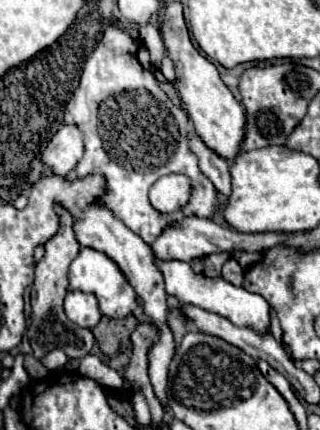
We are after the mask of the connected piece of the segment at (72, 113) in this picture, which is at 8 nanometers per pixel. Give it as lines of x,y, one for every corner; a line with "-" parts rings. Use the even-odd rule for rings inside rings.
109,27
103,35
103,39
99,41
99,45
95,47
93,55
87,59
83,73
81,73
81,83
75,89
73,97
69,99
67,107
65,107
65,117
63,123
65,125
75,125
81,129
83,133
83,141
85,141
85,155
83,159
77,163
77,167
67,175
69,181
75,179
83,179
87,175
103,175
105,177
105,195
99,197
99,203
107,209
111,209
115,213
115,217
119,217
133,233
137,233
147,245
151,245
155,241
155,237
159,237
159,233
163,233
163,229
167,229
167,225
171,225
171,221
179,221
179,217
211,217
217,209
217,193
213,183
201,173
199,165
197,165
197,155
189,149
187,145
187,131
189,131
189,119
185,115
185,111
181,107
175,107
169,97
159,89
159,83
155,79
155,69
149,61
149,51
147,47
137,47
135,53
131,53
133,49
127,49
127,33
117,29
117,27
-
123,93
123,107
119,109
117,103
113,105
113,95
-
171,173
183,173
191,179
191,197
189,203
179,211
179,213
157,213
151,211
151,203
149,203
149,189
151,185
163,177
163,175
171,175

